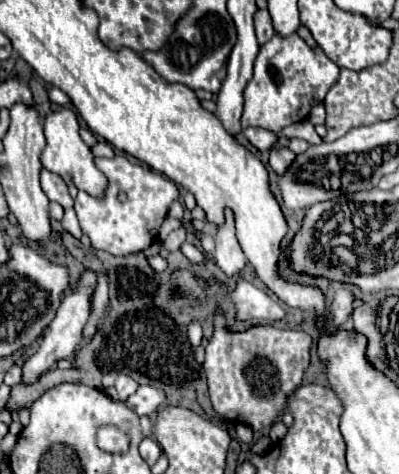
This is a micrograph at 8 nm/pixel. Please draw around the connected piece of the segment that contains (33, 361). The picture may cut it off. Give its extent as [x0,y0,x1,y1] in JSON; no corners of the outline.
[21,271,97,385]

